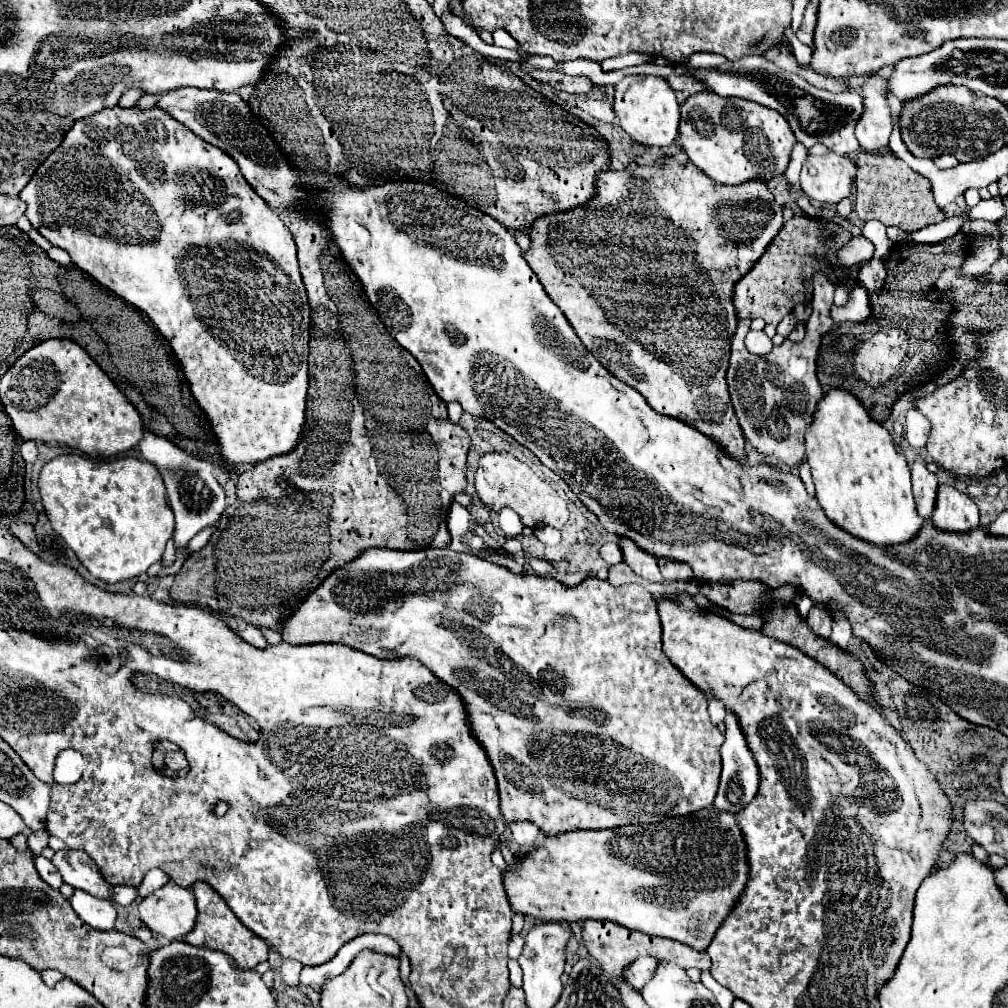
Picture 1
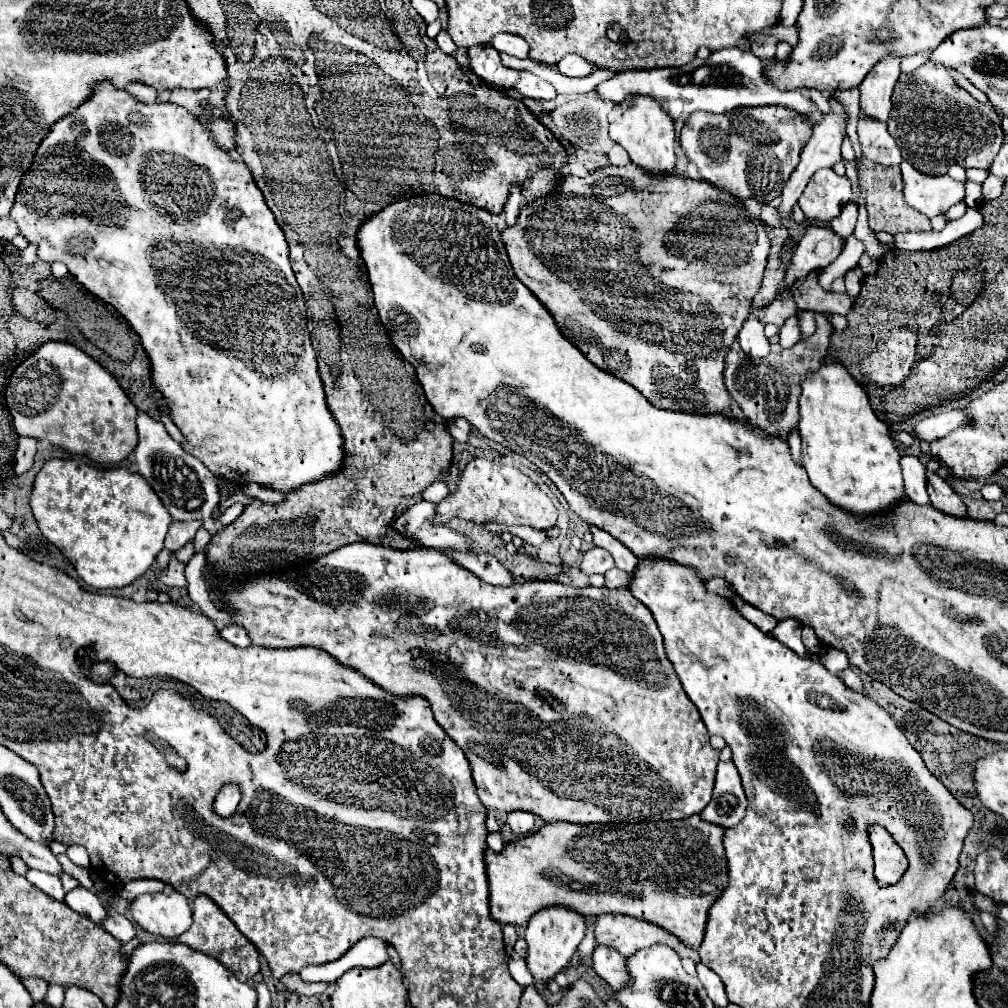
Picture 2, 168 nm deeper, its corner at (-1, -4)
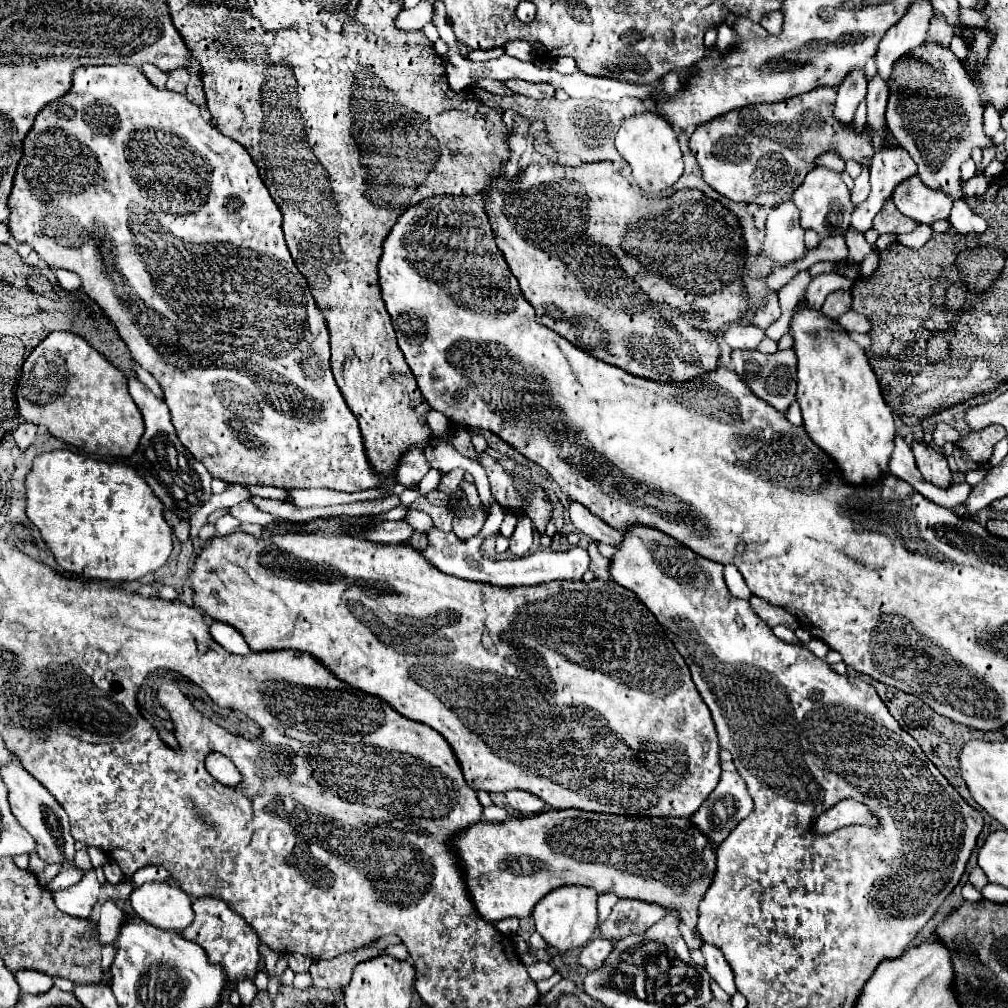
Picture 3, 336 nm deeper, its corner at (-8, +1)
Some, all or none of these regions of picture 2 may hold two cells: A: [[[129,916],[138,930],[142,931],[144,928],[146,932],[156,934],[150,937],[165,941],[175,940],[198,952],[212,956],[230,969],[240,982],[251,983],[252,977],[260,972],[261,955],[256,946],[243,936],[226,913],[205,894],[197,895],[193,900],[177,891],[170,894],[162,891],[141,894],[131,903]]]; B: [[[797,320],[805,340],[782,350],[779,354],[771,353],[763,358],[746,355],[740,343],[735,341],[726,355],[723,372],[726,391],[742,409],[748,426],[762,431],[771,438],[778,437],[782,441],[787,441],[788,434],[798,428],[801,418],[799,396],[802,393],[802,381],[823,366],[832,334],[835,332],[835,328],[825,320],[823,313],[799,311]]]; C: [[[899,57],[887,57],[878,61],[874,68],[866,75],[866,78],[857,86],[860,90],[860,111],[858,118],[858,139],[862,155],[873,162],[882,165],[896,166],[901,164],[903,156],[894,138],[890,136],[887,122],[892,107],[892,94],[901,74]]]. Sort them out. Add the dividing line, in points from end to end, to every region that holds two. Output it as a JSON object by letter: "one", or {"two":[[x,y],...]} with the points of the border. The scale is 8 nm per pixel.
{"A":{"two":[[192,900],[192,922],[185,931],[173,939]]},"B":{"two":[[815,313],[814,331],[805,339]]},"C":{"two":[[861,113],[863,112],[872,119],[877,119],[886,124]]}}

